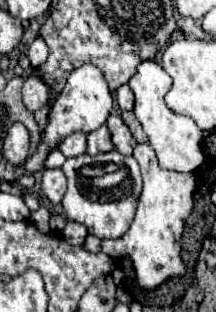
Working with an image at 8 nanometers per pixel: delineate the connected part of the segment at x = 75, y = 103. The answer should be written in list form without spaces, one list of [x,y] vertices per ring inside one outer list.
[[[82,64],[80,68],[76,68],[68,76],[68,82],[66,82],[64,90],[58,94],[58,98],[52,106],[50,120],[48,120],[50,124],[44,130],[44,138],[38,146],[38,152],[30,160],[26,160],[26,164],[24,164],[26,172],[28,174],[40,172],[44,168],[44,160],[48,156],[48,150],[52,146],[56,146],[68,134],[72,134],[72,132],[92,132],[92,130],[100,128],[106,122],[106,118],[112,110],[112,104],[114,104],[114,94],[106,86],[106,78],[102,78],[102,70],[98,70],[96,66],[90,66],[90,64]]]

